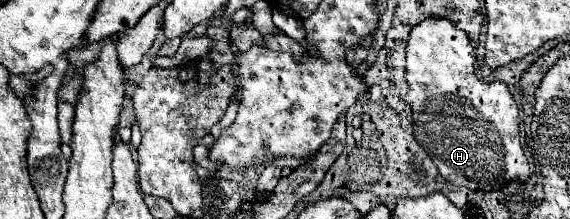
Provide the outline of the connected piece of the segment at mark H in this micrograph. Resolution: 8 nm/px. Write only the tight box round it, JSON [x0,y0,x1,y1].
[405,16,529,190]

